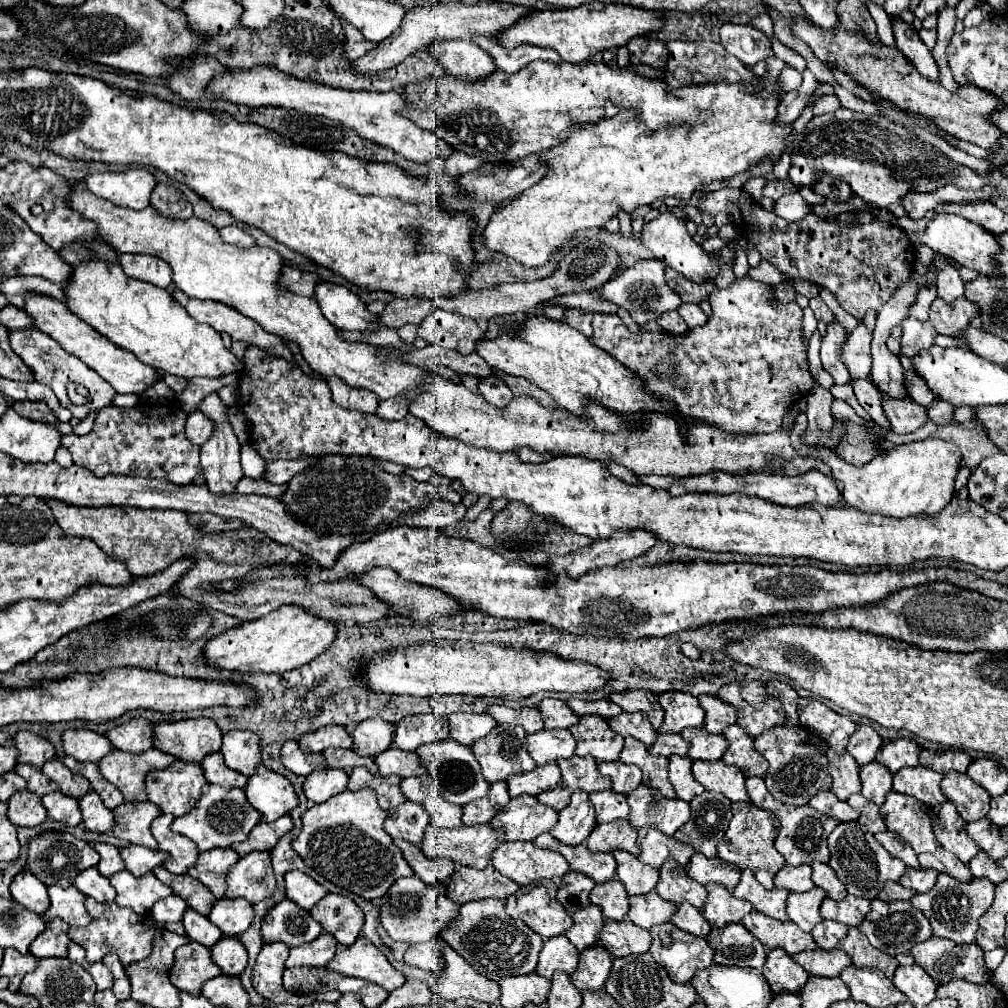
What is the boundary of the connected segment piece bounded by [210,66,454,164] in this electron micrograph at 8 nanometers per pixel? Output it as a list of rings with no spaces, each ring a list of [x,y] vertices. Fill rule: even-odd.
[[[254,66],[250,70],[232,70],[222,78],[214,78],[210,84],[210,92],[218,94],[220,98],[246,104],[250,108],[258,106],[284,106],[302,110],[306,114],[324,116],[334,122],[340,122],[352,128],[360,138],[366,138],[374,144],[394,150],[398,156],[408,158],[412,162],[424,164],[434,158],[448,158],[454,148],[448,142],[436,138],[434,130],[422,130],[414,126],[408,118],[402,118],[398,110],[402,110],[402,94],[396,90],[390,92],[358,92],[358,90],[344,90],[344,88],[330,88],[326,84],[316,84],[310,80],[298,80],[290,74],[284,74],[272,66]]]

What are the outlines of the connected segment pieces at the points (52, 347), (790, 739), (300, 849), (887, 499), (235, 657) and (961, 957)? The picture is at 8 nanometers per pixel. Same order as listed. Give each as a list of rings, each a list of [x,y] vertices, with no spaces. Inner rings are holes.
[[[30,328],[30,330],[12,330],[10,332],[10,346],[12,350],[26,362],[26,366],[34,372],[36,376],[36,382],[40,384],[46,384],[50,386],[52,390],[56,390],[56,398],[60,400],[60,404],[64,408],[68,408],[72,412],[74,418],[82,420],[86,418],[88,414],[94,414],[98,410],[102,410],[104,406],[112,406],[114,402],[114,396],[116,396],[116,390],[102,378],[98,376],[92,368],[88,368],[80,358],[76,358],[74,354],[68,354],[66,350],[62,350],[62,346],[52,340],[50,336],[46,336],[44,332],[40,332],[38,328]],[[70,384],[76,384],[76,386],[84,386],[88,388],[88,402],[84,404],[72,404],[68,400],[68,392],[66,392],[66,386]]]
[[[770,680],[766,684],[766,692],[772,696],[778,696],[784,710],[786,710],[786,724],[772,728],[768,732],[762,732],[760,736],[756,736],[754,746],[756,750],[768,760],[768,772],[766,772],[766,786],[770,790],[770,794],[784,802],[784,804],[794,804],[794,806],[802,806],[808,804],[808,800],[822,790],[830,790],[832,778],[828,774],[828,762],[826,756],[818,752],[818,748],[814,744],[808,744],[808,734],[806,730],[800,726],[798,716],[796,716],[796,706],[798,706],[798,694],[796,690],[784,682],[784,680]]]
[[[346,790],[324,804],[314,804],[302,814],[304,826],[292,842],[292,848],[302,856],[308,868],[326,880],[366,900],[374,900],[384,896],[398,878],[414,874],[384,830],[384,820],[386,810],[378,806],[374,790]]]
[[[936,438],[894,446],[892,450],[874,456],[874,460],[864,466],[852,466],[832,454],[824,456],[826,464],[832,468],[834,478],[842,482],[842,496],[846,506],[866,514],[874,512],[894,518],[906,518],[920,512],[940,512],[950,502],[960,458],[962,454],[956,444]]]
[[[280,606],[278,610],[266,614],[266,618],[256,618],[242,622],[236,628],[212,638],[206,646],[206,658],[216,668],[240,670],[240,672],[266,672],[282,674],[304,666],[318,654],[322,654],[336,638],[338,626],[332,620],[324,620],[314,612],[302,610],[302,606]]]
[[[932,936],[930,940],[916,944],[912,956],[938,984],[946,984],[952,978],[964,978],[974,984],[986,984],[992,980],[978,944],[966,946],[950,942],[948,938]]]

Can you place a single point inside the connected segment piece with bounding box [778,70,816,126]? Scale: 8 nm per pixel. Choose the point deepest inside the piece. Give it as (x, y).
(792, 104)

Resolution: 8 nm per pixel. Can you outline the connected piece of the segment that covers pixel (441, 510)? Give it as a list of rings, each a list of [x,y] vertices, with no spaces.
[[[434,500],[426,510],[420,510],[418,514],[412,514],[410,518],[402,518],[402,524],[408,526],[432,526],[432,528],[444,528],[446,524],[452,524],[454,520],[462,518],[466,514],[466,506],[458,504],[452,506],[444,500]]]

